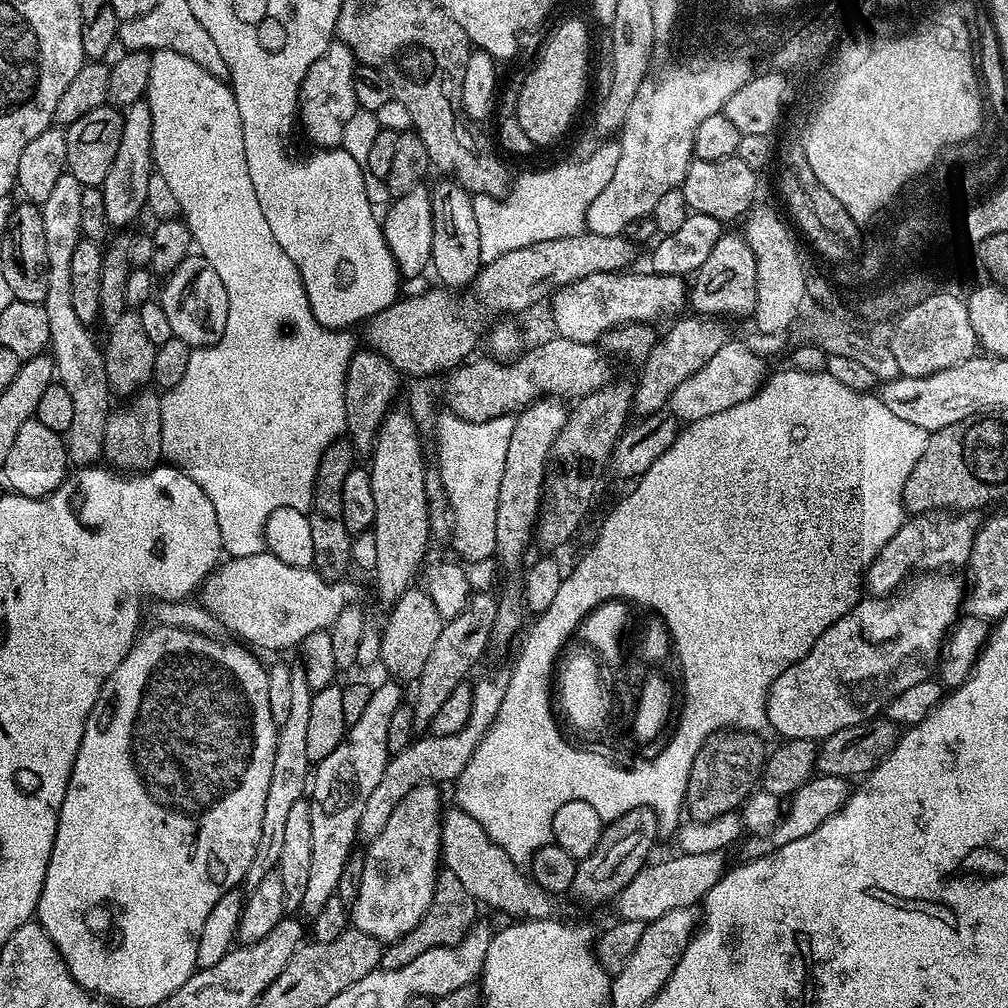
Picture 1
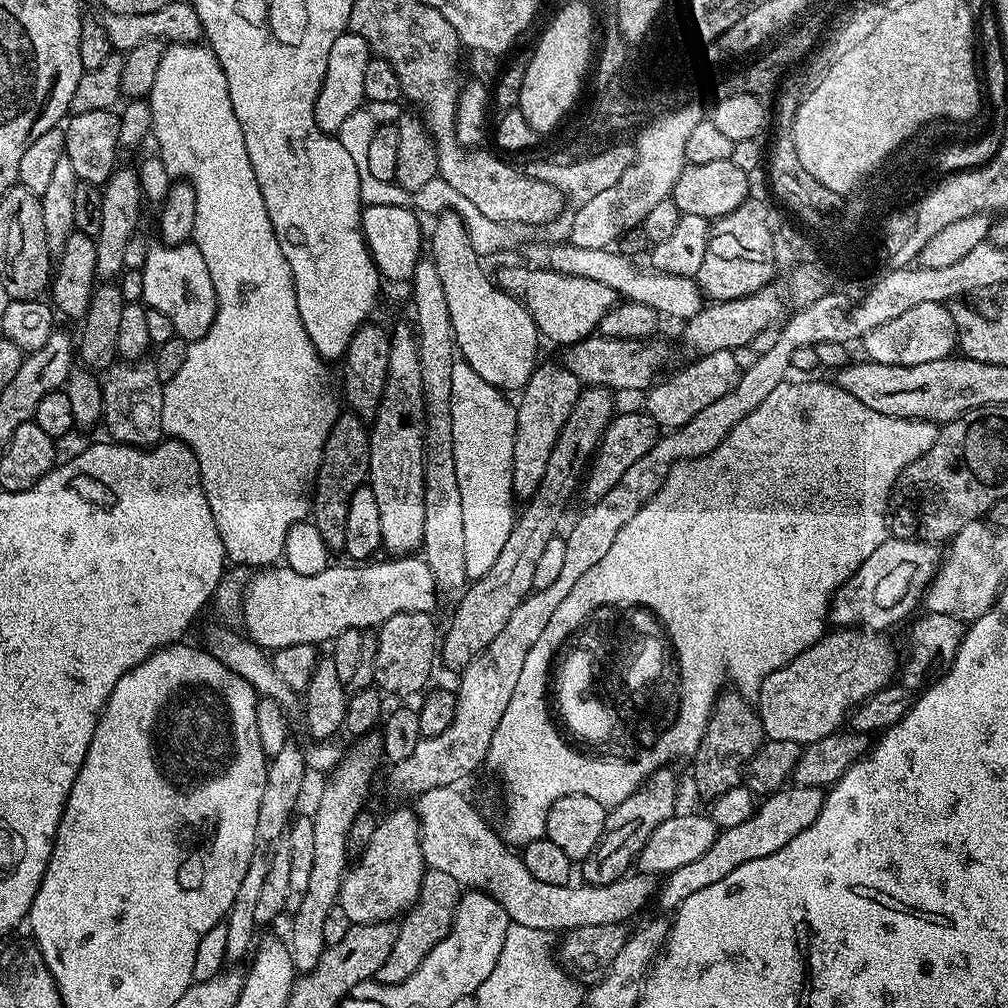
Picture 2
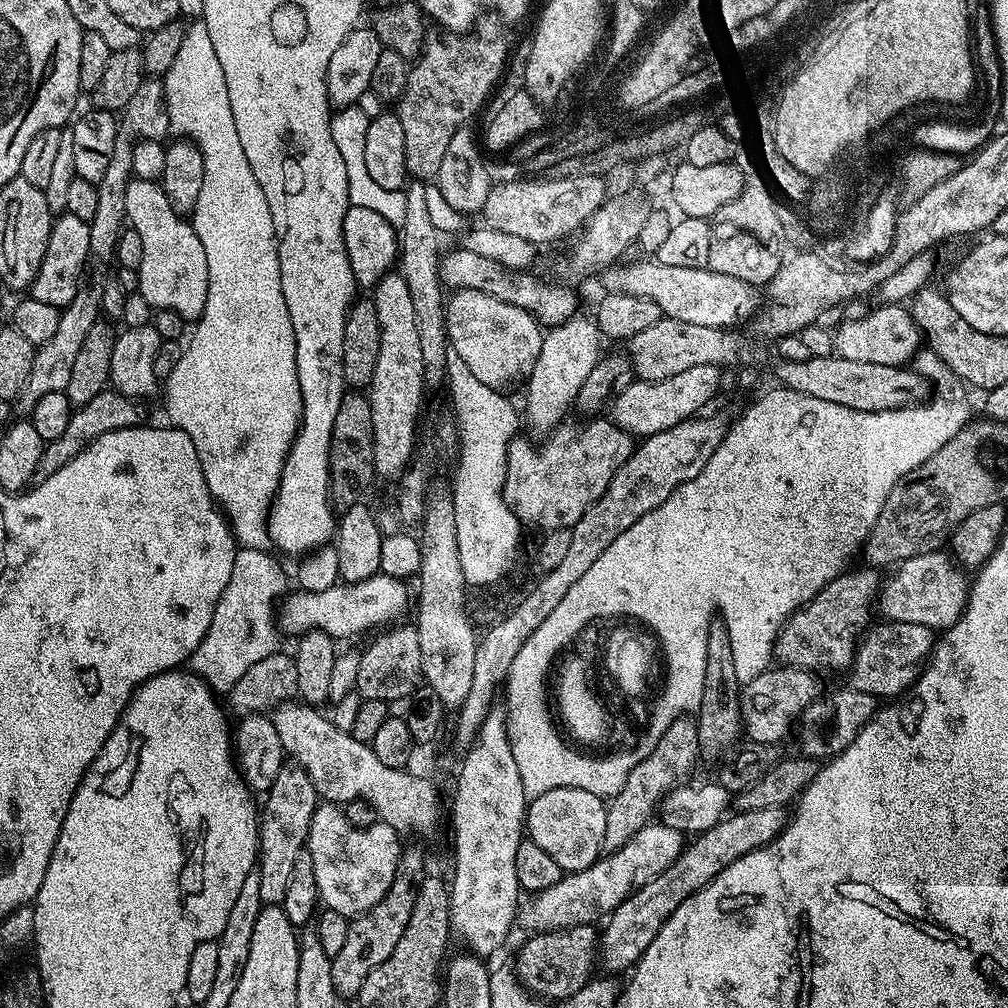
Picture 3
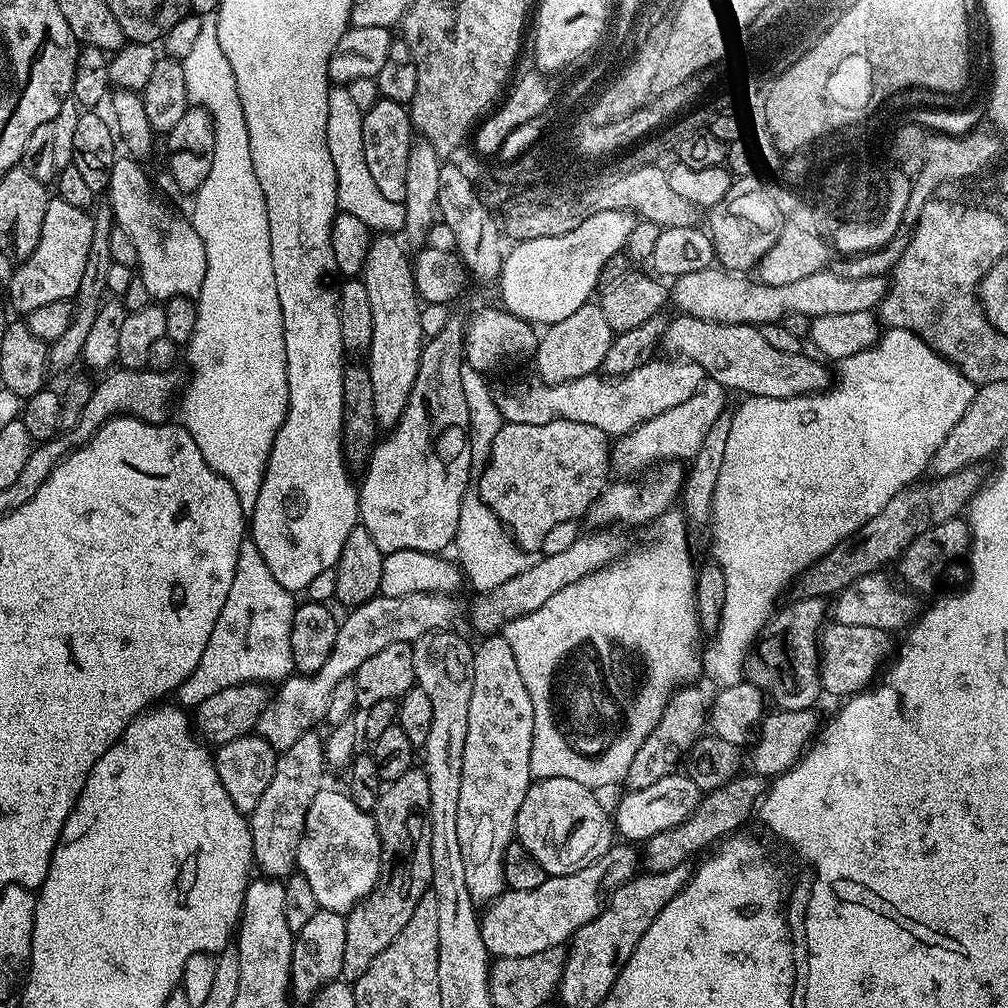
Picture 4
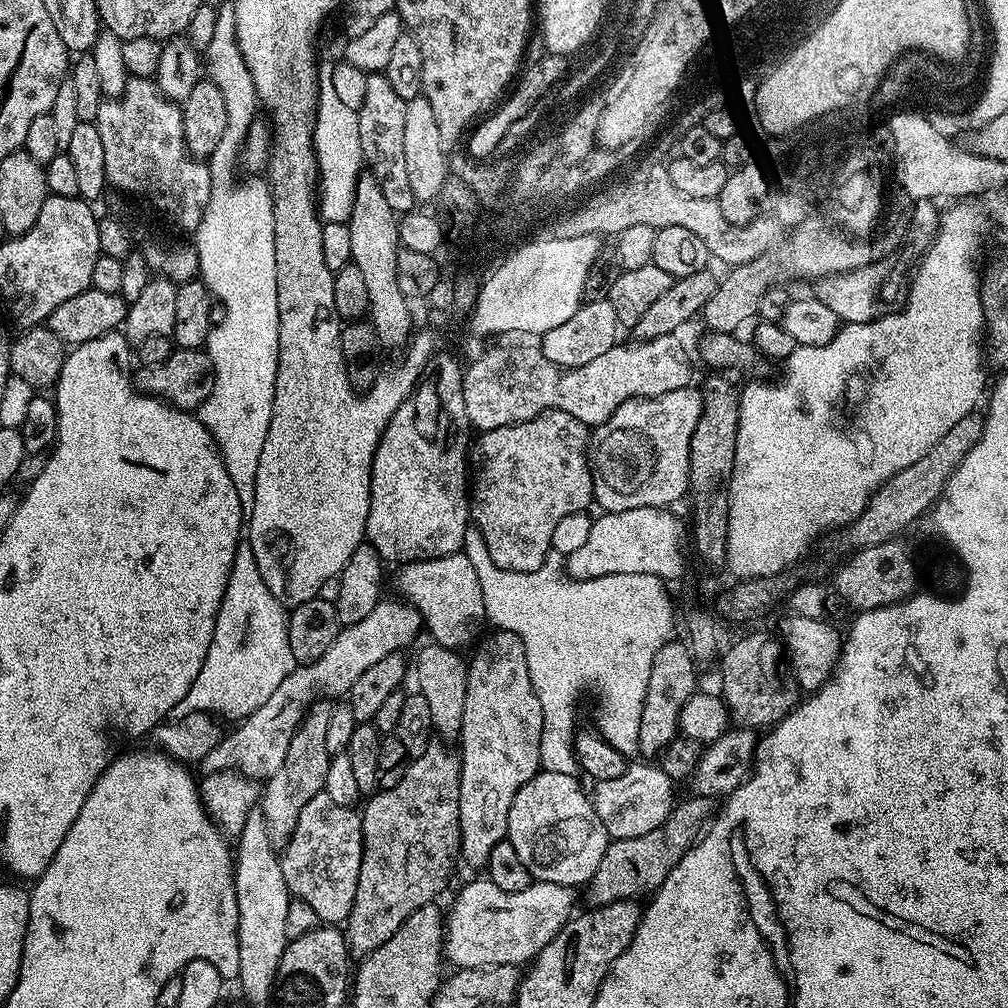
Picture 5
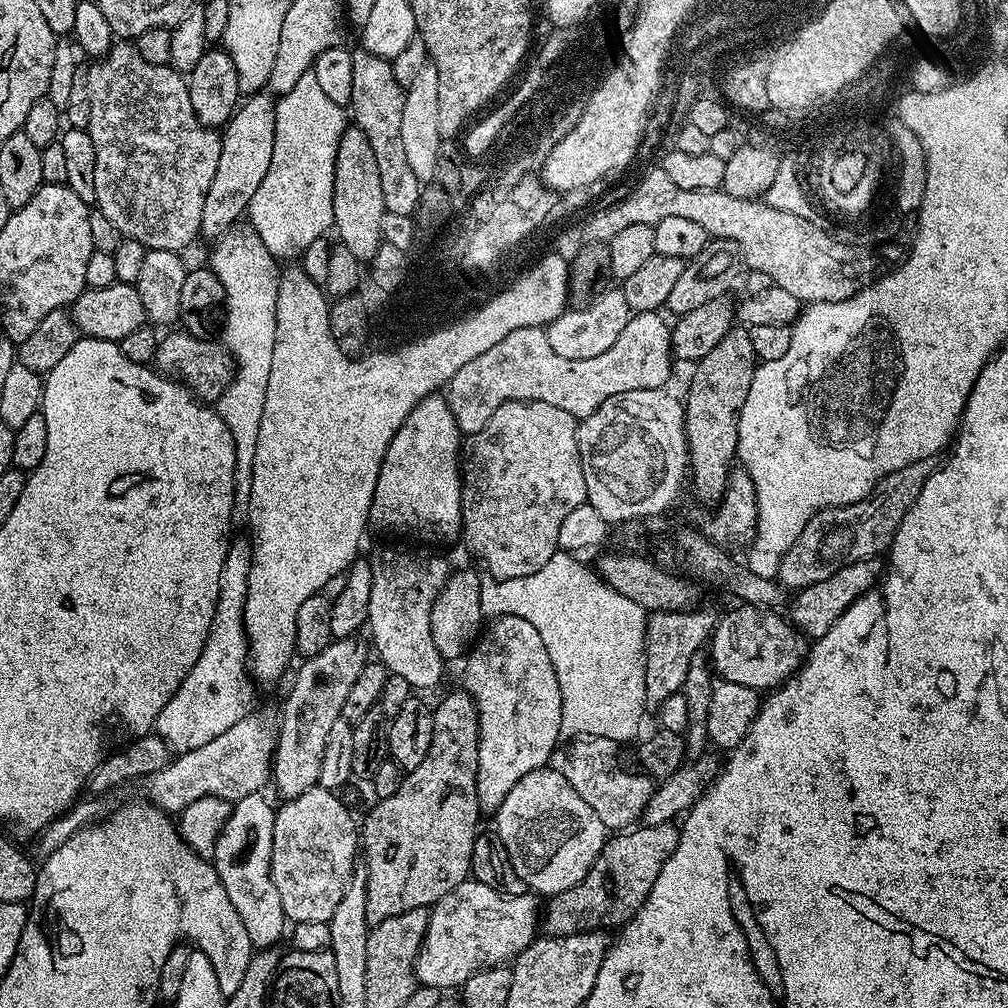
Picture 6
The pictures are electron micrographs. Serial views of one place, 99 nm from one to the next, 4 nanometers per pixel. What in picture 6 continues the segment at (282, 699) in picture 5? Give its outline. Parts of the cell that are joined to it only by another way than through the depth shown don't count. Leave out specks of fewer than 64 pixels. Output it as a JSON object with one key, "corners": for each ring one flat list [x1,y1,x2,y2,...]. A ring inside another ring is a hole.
{"corners":[[253,711,230,730,198,749,181,751,162,770,147,777,148,792,163,812,179,814,203,796,217,796,229,802,261,791,272,775,279,721,268,712]]}

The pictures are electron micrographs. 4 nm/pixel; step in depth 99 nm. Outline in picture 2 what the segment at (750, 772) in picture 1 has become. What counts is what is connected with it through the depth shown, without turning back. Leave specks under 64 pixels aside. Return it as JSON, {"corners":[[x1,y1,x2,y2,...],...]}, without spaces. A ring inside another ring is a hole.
{"corners":[[728,691,717,696,715,715,708,721,696,755,690,760,692,780,696,783,697,790,708,796,707,798,721,796,726,794,726,790,737,787,745,775,748,761,766,740,764,727,760,725,760,717,754,711,753,705,751,708,741,693]]}

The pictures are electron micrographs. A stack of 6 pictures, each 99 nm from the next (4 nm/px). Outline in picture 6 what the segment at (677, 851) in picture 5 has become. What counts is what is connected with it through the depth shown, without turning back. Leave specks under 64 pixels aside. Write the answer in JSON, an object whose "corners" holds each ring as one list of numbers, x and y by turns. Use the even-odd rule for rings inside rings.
{"corners":[[672,822,658,826,644,824,609,835,586,878,547,901,548,909,545,907,542,912,543,931,550,936,569,936,579,932,619,929,627,924,646,902,654,882,658,882,658,874,662,874,662,866,666,866,679,841,680,828]]}

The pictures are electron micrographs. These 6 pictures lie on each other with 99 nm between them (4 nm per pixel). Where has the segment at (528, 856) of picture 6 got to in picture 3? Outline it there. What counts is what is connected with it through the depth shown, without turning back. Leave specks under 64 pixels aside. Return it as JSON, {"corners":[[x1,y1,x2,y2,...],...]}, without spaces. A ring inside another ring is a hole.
{"corners":[[559,788,546,790,546,794,531,797,526,808,527,839,538,842,554,862,566,874,586,870,604,852,606,838,605,801,581,788]]}

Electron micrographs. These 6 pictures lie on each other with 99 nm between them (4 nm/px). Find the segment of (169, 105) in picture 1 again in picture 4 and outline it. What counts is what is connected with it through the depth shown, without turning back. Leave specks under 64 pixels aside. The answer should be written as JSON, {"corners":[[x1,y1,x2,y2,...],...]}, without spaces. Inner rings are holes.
{"corners":[[215,15,201,16,202,30,198,30,198,38,194,38,194,46,190,46,190,54,182,62,182,74,186,74,186,94,189,105,204,108,212,116,214,122,214,166,210,166,210,174,206,174,206,182,194,193,196,205,190,211,190,219,194,230,198,230,198,238,202,238,202,246,206,248,206,278,202,282,196,300,198,322,194,322,194,334,186,346,186,364,192,367,192,381,187,381,182,392,182,427,194,438,202,458,206,458,206,466,214,470,230,486,234,486,234,494,238,494,238,502,242,502,245,513,251,514,254,502,258,502,258,490,262,486,262,478,266,470,266,462,270,458,270,450,274,446,274,438,284,424,288,409,288,383,286,382,286,338,282,326,282,306,278,302,278,286,274,286,274,262,270,262,270,226,268,225,268,207,262,194,262,186,258,186,258,178,254,174,254,162,250,162,250,134,246,134,246,114,242,114,242,98,238,98,238,82,234,82,234,70,230,70,230,62,226,62,226,54,222,54,222,46,218,42,218,26]]}

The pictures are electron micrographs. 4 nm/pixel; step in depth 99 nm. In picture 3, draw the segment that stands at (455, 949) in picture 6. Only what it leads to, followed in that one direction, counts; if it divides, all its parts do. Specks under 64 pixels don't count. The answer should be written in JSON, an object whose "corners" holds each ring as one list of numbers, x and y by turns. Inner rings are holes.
{"corners":[[650,822,617,851,603,855,586,870,567,873,554,886,535,893,530,902,523,901,517,909,517,923,532,934,572,928,574,925,593,925,600,914,610,914,631,893,672,865,685,843,685,833,659,822]]}

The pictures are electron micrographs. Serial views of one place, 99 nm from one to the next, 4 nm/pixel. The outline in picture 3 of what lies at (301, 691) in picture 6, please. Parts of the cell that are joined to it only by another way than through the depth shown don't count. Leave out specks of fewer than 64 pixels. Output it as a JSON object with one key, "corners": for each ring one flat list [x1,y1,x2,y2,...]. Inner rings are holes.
{"corners":[[285,762,278,770,278,776,268,788,263,800,258,812,258,894,261,905,280,906,283,905,286,890,290,886,290,873,294,870,294,862,298,859,298,854,305,851,318,797,314,790,314,782,310,782,310,774,306,774,304,767,295,762]]}

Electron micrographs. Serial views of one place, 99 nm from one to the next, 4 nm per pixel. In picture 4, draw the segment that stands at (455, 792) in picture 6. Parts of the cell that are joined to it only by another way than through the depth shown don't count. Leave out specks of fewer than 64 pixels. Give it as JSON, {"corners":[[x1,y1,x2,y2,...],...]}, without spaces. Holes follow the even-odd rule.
{"corners":[[413,766,402,778,391,781,381,791,376,803,375,818,380,835,380,873,376,879,376,885,366,899,352,907,346,916,346,951,342,953,341,977,345,981,355,982,362,974,366,974,366,966,398,938,402,926,414,914,414,906,422,902,424,896,429,895,432,882,432,871,430,870,430,782,426,774,416,766]]}

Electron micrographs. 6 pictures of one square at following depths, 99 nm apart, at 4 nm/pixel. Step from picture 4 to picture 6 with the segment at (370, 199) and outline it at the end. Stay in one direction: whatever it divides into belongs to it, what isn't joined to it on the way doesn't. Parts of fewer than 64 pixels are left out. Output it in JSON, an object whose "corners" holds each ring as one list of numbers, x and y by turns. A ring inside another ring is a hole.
{"corners":[[315,71,302,74,294,86,276,102,274,158,266,178,255,191,246,211,258,238,277,258,306,249,315,239,333,231,334,174,340,139,350,120,345,105,333,102,322,90]]}

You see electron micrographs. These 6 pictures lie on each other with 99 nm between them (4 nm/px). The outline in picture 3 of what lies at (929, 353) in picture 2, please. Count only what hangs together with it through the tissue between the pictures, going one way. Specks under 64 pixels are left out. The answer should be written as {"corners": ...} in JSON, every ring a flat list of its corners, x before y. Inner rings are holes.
{"corners":[[882,304,862,318,846,321,833,333,835,353,854,362,877,363,886,366,907,365,920,347,922,337,914,324,911,311,900,304]]}

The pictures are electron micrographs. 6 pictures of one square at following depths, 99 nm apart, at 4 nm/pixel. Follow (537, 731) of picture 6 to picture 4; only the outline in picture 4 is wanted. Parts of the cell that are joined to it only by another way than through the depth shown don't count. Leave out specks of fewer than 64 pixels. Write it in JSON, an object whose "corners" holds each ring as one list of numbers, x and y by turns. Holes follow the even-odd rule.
{"corners":[[488,634,479,645,475,645,472,653,472,693,470,694,470,718,466,718,466,751,462,753,462,787,458,794,458,846,462,846,462,863,466,869,466,890,470,890,473,901,491,902,497,896,503,895,504,871,502,858,506,854,506,846,514,843,516,834,516,819,522,806,522,798,526,798,526,790,534,782,530,770,530,746,534,746,534,702,530,698,530,690,526,690,526,682,522,682,522,674,518,674,518,652,504,634]]}

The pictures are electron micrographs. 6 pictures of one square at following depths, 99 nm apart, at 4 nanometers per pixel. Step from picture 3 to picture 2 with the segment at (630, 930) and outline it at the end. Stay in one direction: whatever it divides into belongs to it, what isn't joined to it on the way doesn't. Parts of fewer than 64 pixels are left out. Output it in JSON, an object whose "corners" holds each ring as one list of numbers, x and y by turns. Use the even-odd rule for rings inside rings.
{"corners":[[801,784,783,786,772,795,765,795,757,803,756,811,750,814,750,818,746,818,746,822,720,830,706,854,695,859,694,862,679,866,663,877,658,888,658,900,660,896,661,906,675,910,682,902,686,902,686,898,690,898,690,894,698,894,698,890,706,890,706,886,714,886,714,882,722,882,722,878,726,878,730,870,754,858,766,858,782,850,782,846,790,842,790,838,798,838,802,830,814,826,818,814,822,814,825,795,824,788]]}

